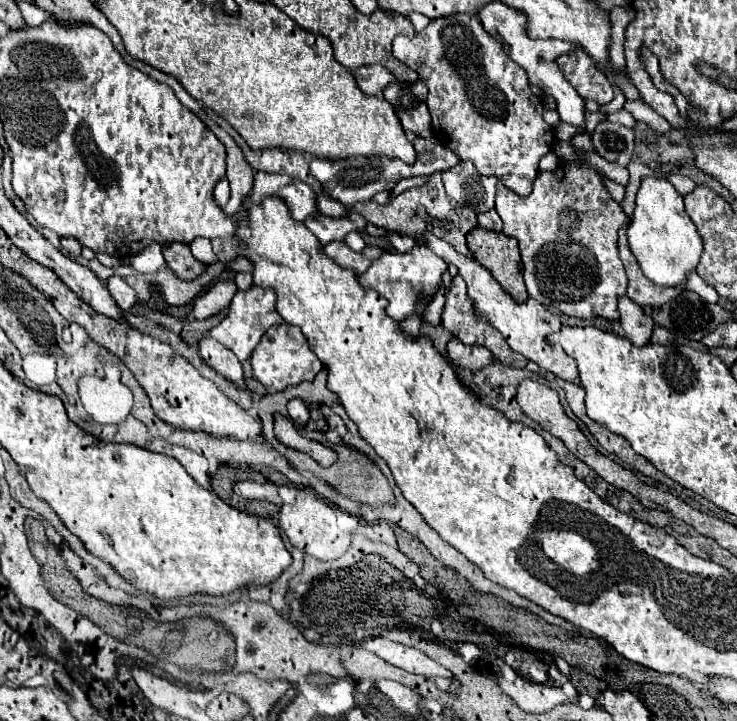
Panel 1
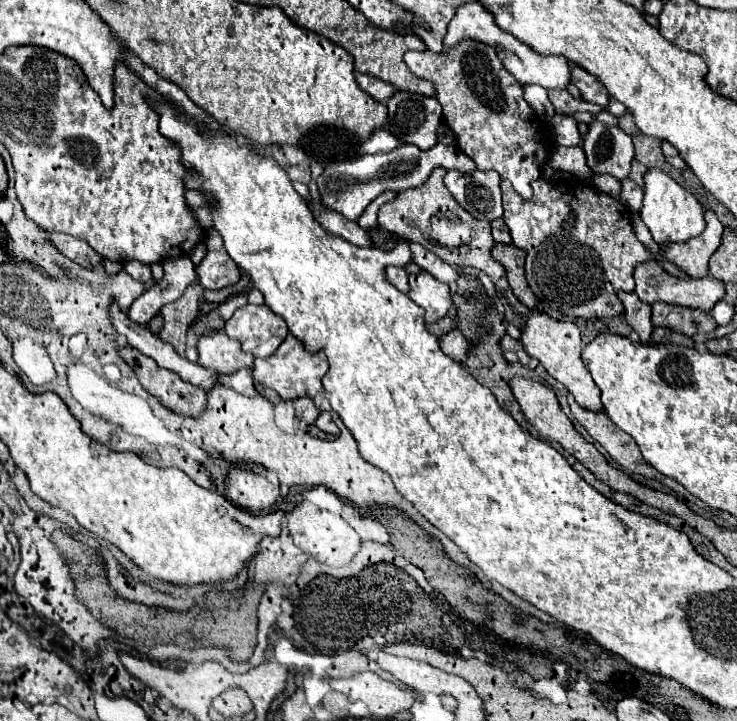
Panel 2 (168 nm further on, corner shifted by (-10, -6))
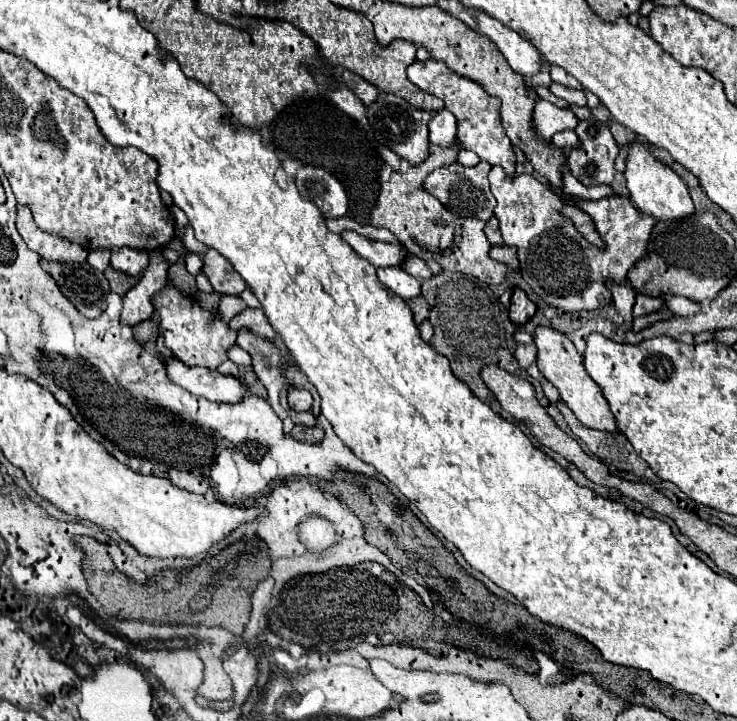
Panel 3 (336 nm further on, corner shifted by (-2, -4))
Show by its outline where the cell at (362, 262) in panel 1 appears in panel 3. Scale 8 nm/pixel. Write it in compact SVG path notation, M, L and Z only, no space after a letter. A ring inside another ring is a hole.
M378 268L378 278L386 288L390 288L404 300L410 300L420 294L420 280L400 268Z

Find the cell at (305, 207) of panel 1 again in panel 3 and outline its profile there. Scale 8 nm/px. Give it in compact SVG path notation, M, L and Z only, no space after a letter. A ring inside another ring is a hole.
M344 230L342 240L348 242L360 256L364 256L366 260L370 260L376 268L378 266L400 266L400 262L404 260L404 256L408 254L408 250L404 250L402 246L394 246L388 242L380 242L380 240L370 240L366 236L360 236L354 230Z

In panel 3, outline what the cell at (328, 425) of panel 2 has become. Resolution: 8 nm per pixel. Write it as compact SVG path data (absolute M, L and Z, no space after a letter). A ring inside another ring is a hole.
M238 332L236 344L256 356L254 372L256 372L258 380L266 386L268 400L270 400L274 412L282 420L290 418L294 424L316 426L318 420L312 412L294 412L288 404L282 404L282 388L288 388L288 384L284 384L284 380L280 380L280 352L282 350L278 350L274 342L252 336L252 332Z

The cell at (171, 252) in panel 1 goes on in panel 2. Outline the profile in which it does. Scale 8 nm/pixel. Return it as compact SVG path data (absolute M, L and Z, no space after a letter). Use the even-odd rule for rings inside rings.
M217 230L208 231L208 253L196 268L198 280L206 290L220 290L240 280L240 270L224 250L222 237Z

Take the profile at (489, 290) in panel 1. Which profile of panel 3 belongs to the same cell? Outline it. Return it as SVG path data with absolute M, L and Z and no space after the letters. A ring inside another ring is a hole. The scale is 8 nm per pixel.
M536 326L534 344L538 348L536 364L538 364L540 372L542 372L542 376L558 388L560 398L568 404L568 408L576 414L576 418L588 428L616 432L614 416L612 416L612 412L610 412L610 408L608 408L598 384L584 372L582 356L578 354L578 350L572 344L572 340L566 334L558 332L558 330L552 330L548 326Z

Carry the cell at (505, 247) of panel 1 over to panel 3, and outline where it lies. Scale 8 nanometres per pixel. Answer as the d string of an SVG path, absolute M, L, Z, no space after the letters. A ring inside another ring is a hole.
M514 288L514 294L510 298L510 318L512 318L512 322L524 324L534 316L534 312L536 312L536 304L528 300L524 290Z

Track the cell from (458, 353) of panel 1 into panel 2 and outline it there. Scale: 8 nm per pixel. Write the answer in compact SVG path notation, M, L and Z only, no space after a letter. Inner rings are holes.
M452 328L448 334L444 334L444 336L440 336L440 348L442 348L442 352L446 354L446 356L450 356L450 358L454 358L456 362L462 362L464 358L466 358L466 354L468 354L468 342L464 340L464 336L456 330L456 328Z

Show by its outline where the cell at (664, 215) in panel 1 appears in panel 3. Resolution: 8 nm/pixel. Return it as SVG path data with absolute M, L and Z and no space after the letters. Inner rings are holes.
M634 142L630 146L624 176L630 190L630 200L642 216L652 216L656 222L660 222L660 220L682 220L694 214L694 204L688 194L688 186L672 168L656 160L644 144Z

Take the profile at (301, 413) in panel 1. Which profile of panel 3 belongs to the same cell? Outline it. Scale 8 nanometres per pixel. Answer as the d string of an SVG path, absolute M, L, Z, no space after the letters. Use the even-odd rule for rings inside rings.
M290 388L288 390L288 404L292 410L296 412L306 412L312 408L312 396L306 390L298 390L298 388Z

